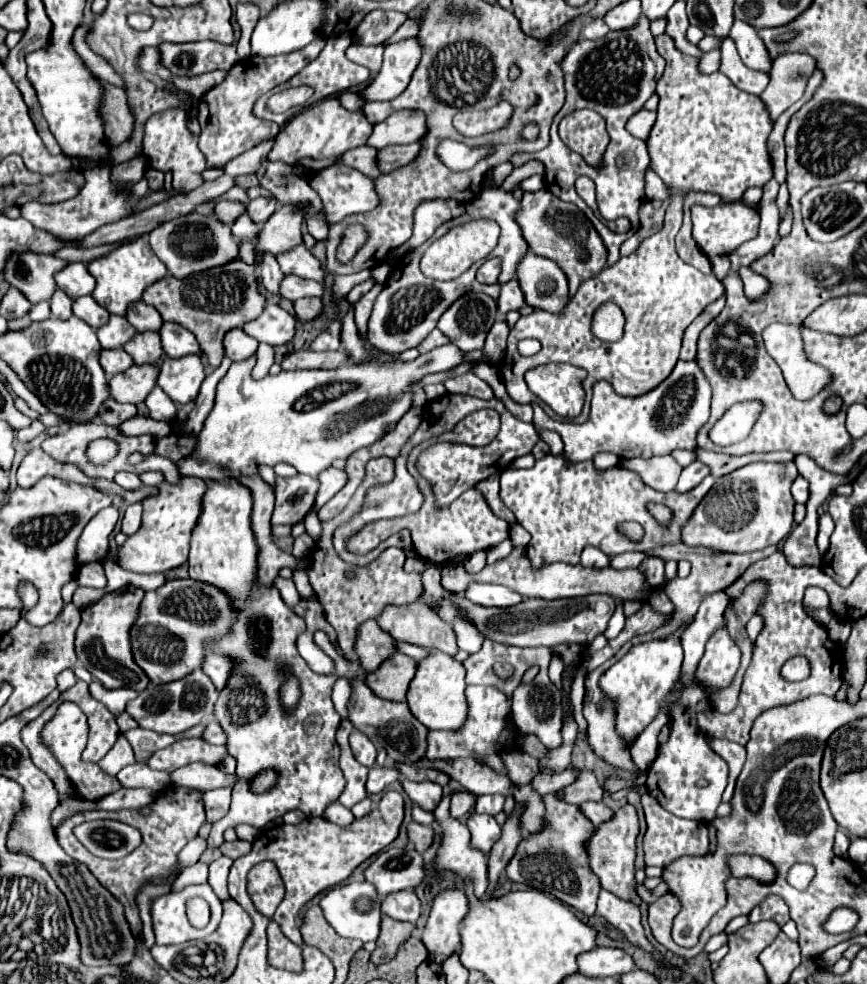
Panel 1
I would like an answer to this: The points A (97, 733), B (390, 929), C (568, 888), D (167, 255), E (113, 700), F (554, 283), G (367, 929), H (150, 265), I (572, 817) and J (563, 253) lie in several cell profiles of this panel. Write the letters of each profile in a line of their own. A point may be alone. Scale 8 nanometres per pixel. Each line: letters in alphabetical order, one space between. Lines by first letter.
A
B
C I
D
E
F
G
H
J

